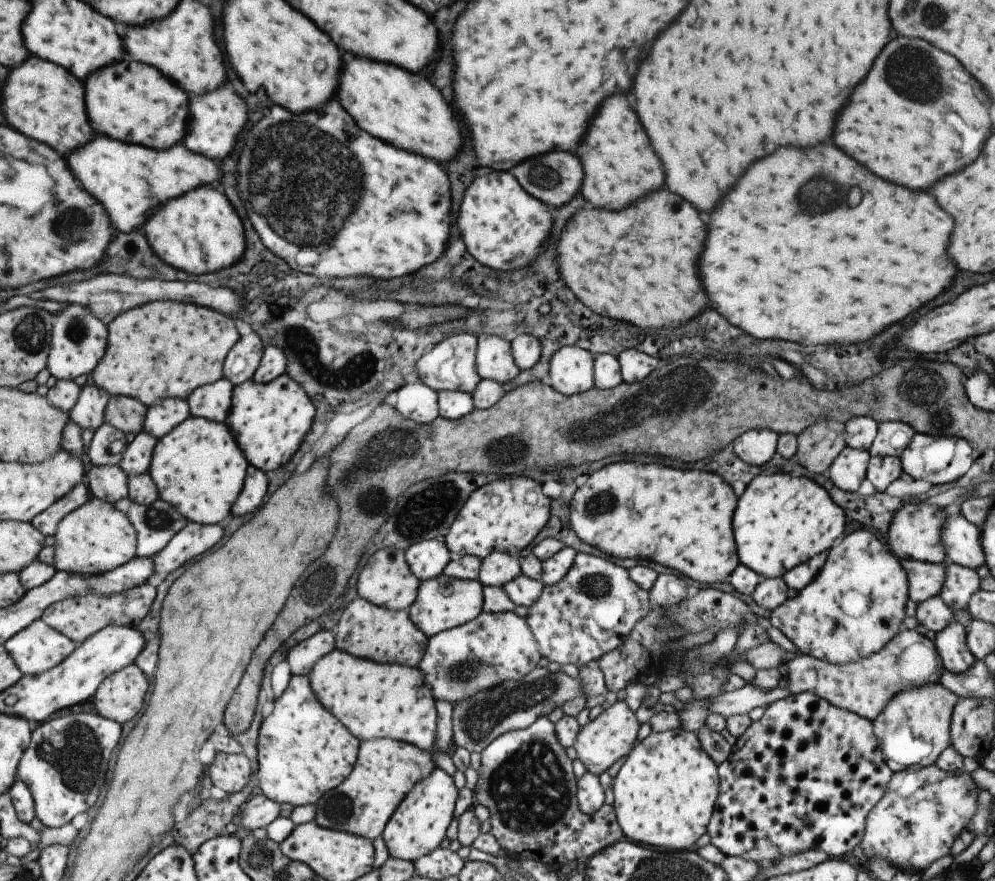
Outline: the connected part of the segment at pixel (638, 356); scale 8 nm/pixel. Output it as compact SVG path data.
M635 349L622 350L617 356L620 375L625 383L642 381L656 370L658 359Z

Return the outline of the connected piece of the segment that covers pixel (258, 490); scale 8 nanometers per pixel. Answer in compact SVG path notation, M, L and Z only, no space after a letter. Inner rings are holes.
M249 465L246 468L245 484L231 508L231 514L235 516L243 516L243 514L249 514L253 512L261 502L263 502L263 496L267 492L267 478L261 470L257 470L253 465Z

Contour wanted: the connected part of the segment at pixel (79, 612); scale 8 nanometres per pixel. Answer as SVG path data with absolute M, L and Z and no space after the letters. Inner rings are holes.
M145 582L117 594L101 596L89 593L83 596L69 597L49 606L40 619L52 629L56 629L57 632L64 633L69 640L78 645L107 625L135 627L147 614L155 595L156 588Z

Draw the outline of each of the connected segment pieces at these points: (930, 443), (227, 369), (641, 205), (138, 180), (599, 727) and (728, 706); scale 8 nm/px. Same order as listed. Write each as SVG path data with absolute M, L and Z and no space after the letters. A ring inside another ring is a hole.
M915 433L899 457L902 471L909 474L912 480L924 480L931 485L939 484L939 486L949 484L963 476L975 460L975 454L965 439L934 437L923 433Z
M251 332L237 339L223 361L223 376L233 385L252 378L259 364L263 346L262 340Z
M659 190L621 212L579 212L565 226L557 246L559 274L567 288L599 316L623 320L637 328L675 328L707 306L697 276L697 256L703 242L705 222L697 210Z
M97 136L97 140L93 138L89 144L69 154L67 164L73 176L81 180L81 186L103 204L111 226L117 228L117 232L141 228L147 216L167 200L221 178L219 166L213 160L193 154L181 144L157 152L143 146L123 144L107 136Z
M615 701L604 709L595 719L580 727L573 747L579 759L586 768L587 773L599 775L605 772L615 760L621 756L626 757L637 746L637 729L639 723L634 712L629 710L623 701Z
M745 684L739 689L723 691L717 695L716 699L708 704L707 712L710 712L711 716L718 714L723 718L735 714L747 714L755 706L768 707L772 702L785 698L789 694L791 692L787 686L777 685L773 690L764 693L754 686Z

